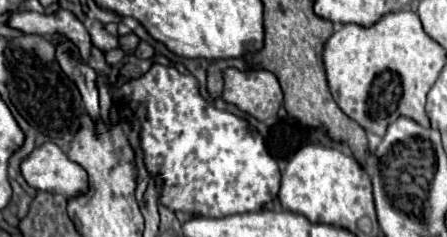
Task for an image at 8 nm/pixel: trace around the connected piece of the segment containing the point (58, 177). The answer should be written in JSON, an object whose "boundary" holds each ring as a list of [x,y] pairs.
{"boundary":[[[43,143],[21,163],[23,179],[39,191],[75,197],[87,191],[87,173],[55,143]]]}

